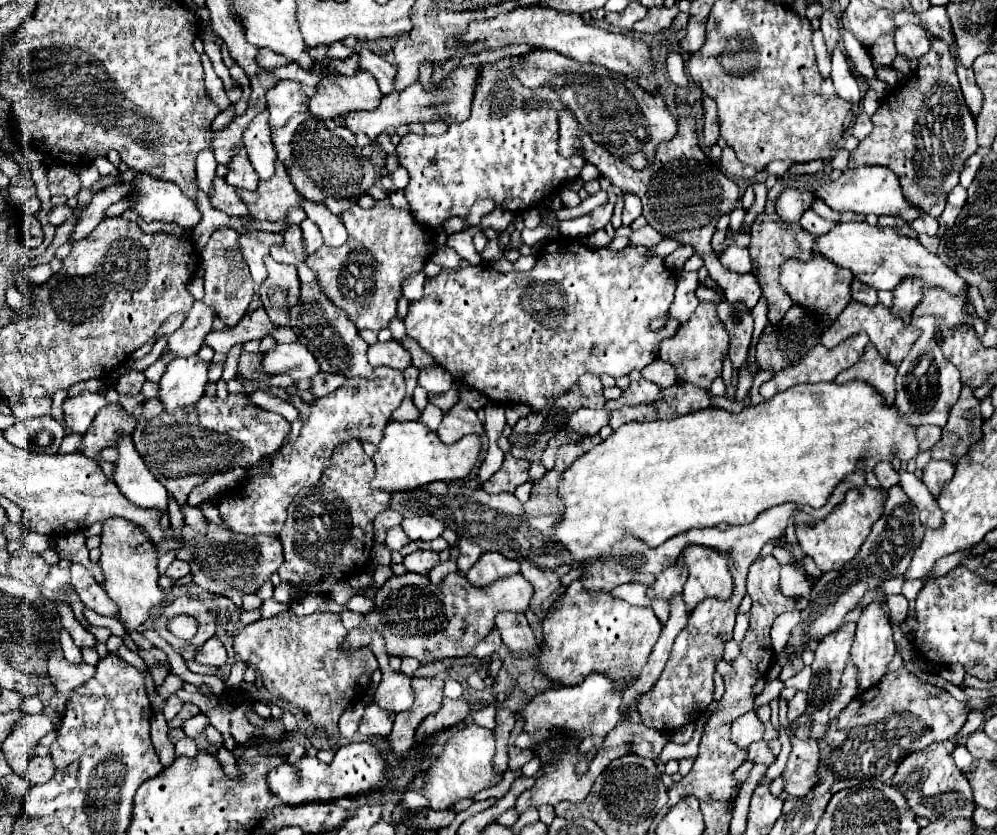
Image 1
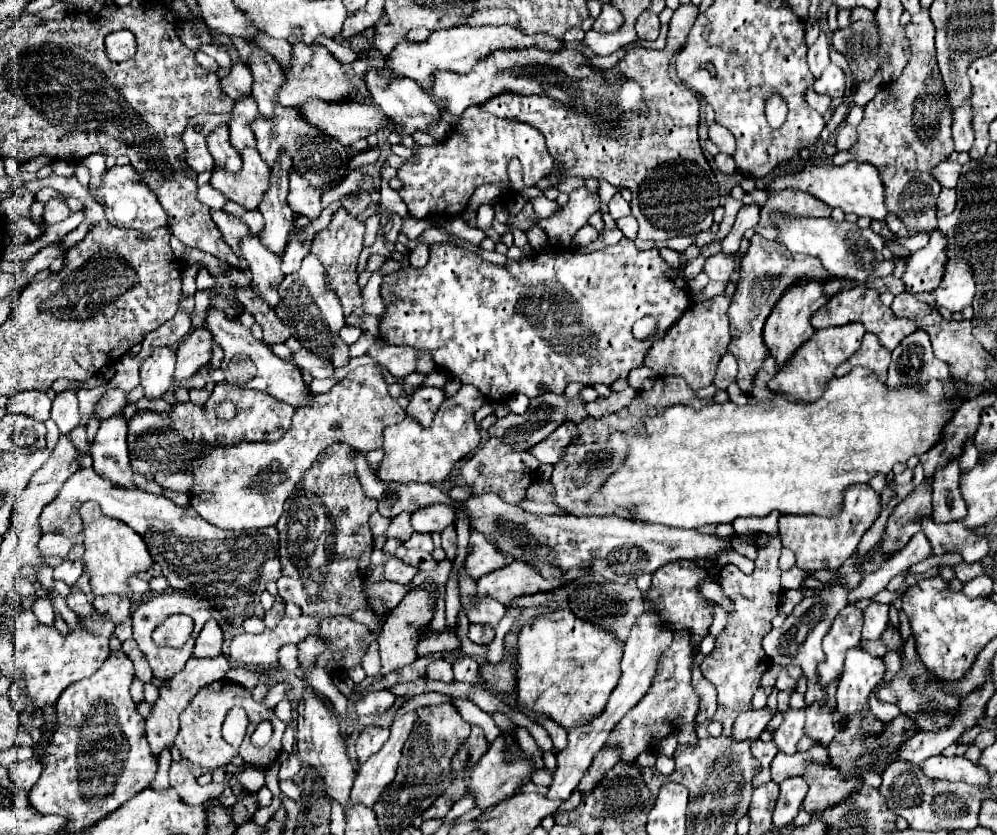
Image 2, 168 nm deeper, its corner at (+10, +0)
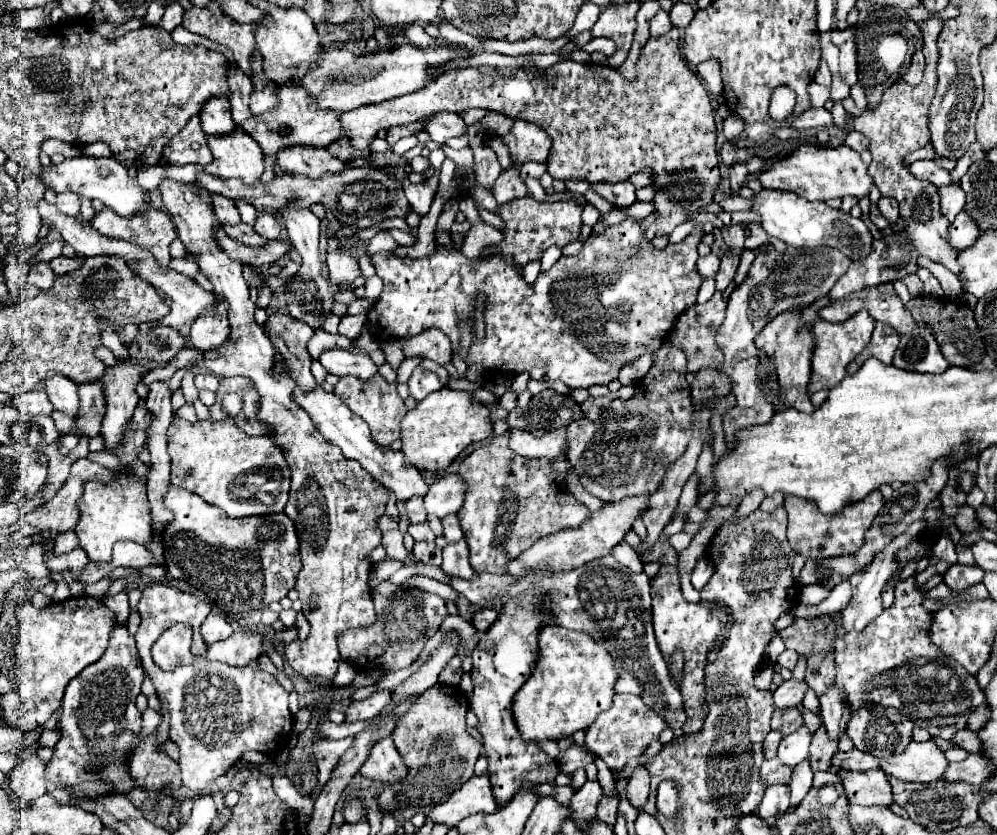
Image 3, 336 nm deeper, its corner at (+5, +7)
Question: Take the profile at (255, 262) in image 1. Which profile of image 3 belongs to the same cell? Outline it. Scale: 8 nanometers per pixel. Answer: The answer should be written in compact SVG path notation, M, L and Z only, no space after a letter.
M213 195L213 211L221 225L239 225L241 223L235 203L223 195Z

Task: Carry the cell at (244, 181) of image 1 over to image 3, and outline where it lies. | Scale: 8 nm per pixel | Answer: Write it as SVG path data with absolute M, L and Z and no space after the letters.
M211 99L201 109L201 127L211 135L229 135L235 131L235 123L231 119L231 107L227 99Z

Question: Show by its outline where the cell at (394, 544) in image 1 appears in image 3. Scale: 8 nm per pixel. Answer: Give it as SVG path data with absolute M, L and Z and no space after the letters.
M411 497L411 501L407 501L405 507L407 507L407 515L409 515L411 525L427 521L427 513L425 513L425 507L423 507L423 497Z

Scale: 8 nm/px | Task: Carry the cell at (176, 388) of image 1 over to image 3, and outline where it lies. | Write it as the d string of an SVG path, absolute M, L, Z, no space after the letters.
M219 303L217 309L219 309L217 313L205 313L203 317L199 317L199 321L195 321L191 325L189 341L199 351L219 349L223 345L223 341L227 339L227 333L229 333L227 315L225 315L227 309L223 303Z

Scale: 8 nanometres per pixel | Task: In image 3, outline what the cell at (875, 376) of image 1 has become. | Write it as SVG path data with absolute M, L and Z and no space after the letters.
M877 323L869 345L847 365L847 373L855 373L863 365L863 361L869 357L879 359L885 365L891 365L897 345L899 345L899 335L895 333L895 329L891 329L891 325L887 323Z

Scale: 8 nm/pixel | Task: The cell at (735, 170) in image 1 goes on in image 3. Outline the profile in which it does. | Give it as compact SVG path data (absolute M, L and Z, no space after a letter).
M729 141L721 145L719 155L721 155L723 165L727 165L727 167L731 167L731 165L737 161L737 149L735 149L735 145L733 145L733 143L729 143Z

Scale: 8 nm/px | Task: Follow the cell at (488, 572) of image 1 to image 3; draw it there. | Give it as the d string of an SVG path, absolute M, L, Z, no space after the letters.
M509 431L491 437L465 457L459 465L459 475L467 491L457 515L471 549L471 567L477 573L503 573L503 565L529 549L537 539L563 529L577 529L591 515L565 489L563 475L569 467L565 453L557 459L527 459L513 453L509 449Z

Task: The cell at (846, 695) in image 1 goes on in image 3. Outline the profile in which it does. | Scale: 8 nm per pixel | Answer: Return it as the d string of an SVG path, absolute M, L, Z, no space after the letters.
M823 725L813 733L811 737L811 753L809 753L809 763L813 771L827 771L829 761L833 753L837 751L837 739L831 739Z

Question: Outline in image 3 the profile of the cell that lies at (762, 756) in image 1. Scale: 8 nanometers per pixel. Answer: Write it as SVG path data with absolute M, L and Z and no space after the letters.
M769 731L769 735L767 735L765 741L763 741L765 759L773 759L773 757L777 755L777 745L779 745L781 739L783 739L783 733L779 733L779 731Z

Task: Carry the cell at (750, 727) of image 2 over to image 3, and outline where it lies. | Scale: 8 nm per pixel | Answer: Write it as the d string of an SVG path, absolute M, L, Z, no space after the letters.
M795 679L783 681L783 683L773 691L773 705L775 705L775 709L797 707L797 705L801 703L801 699L803 699L805 689L807 689L805 681L803 681L803 683L797 683Z

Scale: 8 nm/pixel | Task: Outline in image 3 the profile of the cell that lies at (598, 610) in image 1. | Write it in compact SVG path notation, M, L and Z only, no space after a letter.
M559 625L539 629L539 657L529 681L515 695L515 721L525 741L561 739L579 729L587 729L601 711L613 705L615 661L607 649L589 633L567 631Z

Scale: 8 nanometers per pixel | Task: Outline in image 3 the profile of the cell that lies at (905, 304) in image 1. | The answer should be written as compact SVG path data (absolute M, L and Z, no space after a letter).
M963 211L949 225L949 241L951 241L949 245L955 251L965 251L967 247L971 247L975 243L977 235L979 235L979 229L975 229L975 225L969 225L969 217Z

